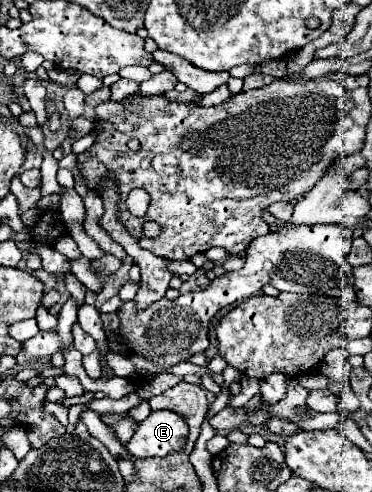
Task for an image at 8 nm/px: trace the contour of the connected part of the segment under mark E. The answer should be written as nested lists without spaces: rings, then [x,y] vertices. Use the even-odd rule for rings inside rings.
[[[153,411],[145,421],[139,423],[135,435],[127,443],[131,455],[145,457],[167,457],[185,449],[189,437],[189,425],[183,415],[175,411]]]

